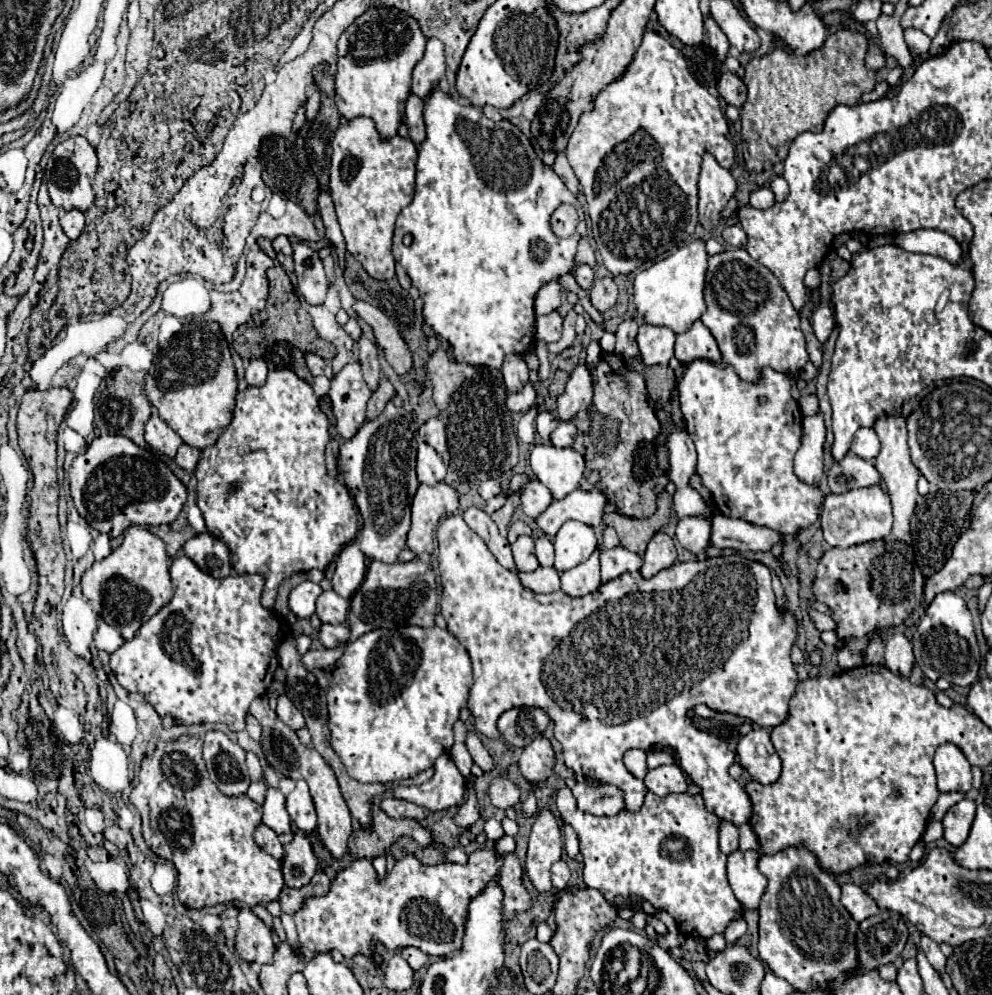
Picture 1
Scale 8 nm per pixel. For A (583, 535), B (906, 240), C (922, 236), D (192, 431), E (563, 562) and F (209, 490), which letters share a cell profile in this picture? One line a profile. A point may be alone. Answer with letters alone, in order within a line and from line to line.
A E
B C
D
F

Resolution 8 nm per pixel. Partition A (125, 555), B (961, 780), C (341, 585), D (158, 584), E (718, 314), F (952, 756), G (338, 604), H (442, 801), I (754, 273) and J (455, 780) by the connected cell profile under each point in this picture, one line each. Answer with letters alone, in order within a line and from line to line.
A D
B F
C
E I
G
H J

